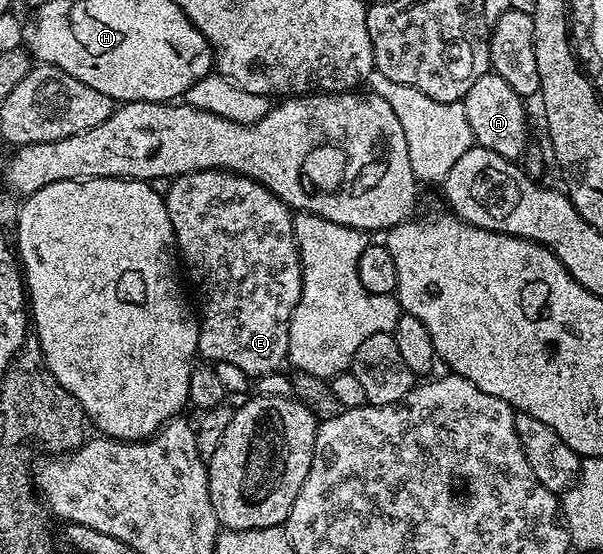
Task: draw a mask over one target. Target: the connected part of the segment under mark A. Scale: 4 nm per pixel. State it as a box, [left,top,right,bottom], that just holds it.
[464,71,529,162]

